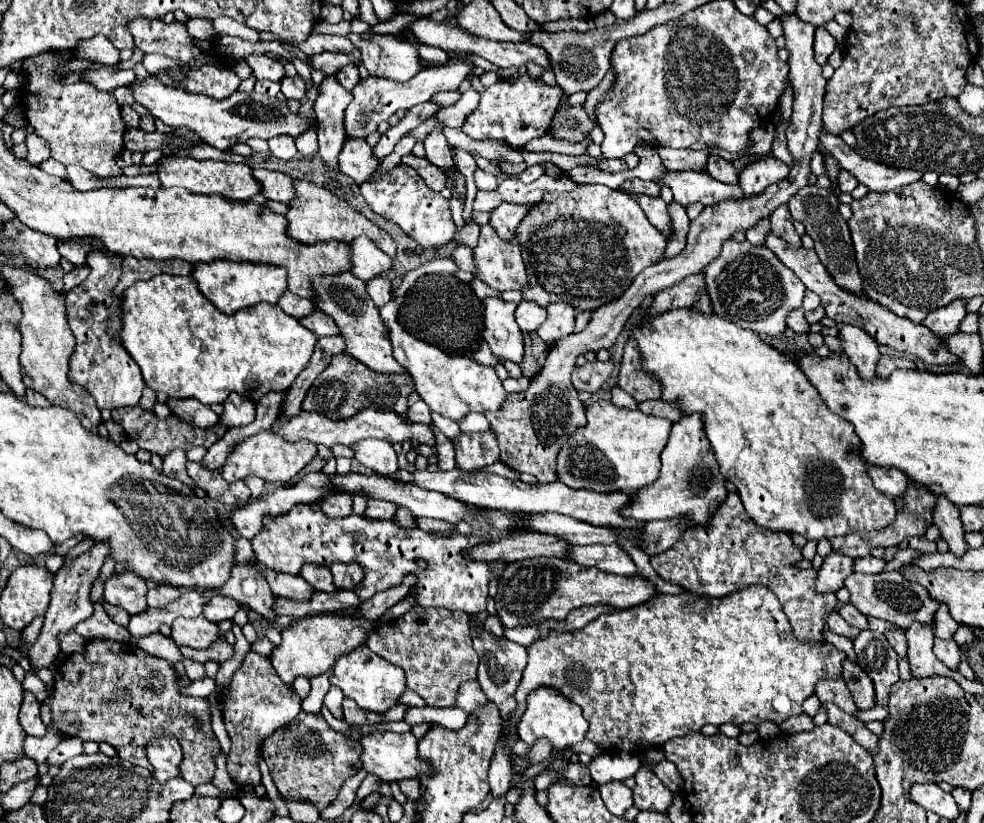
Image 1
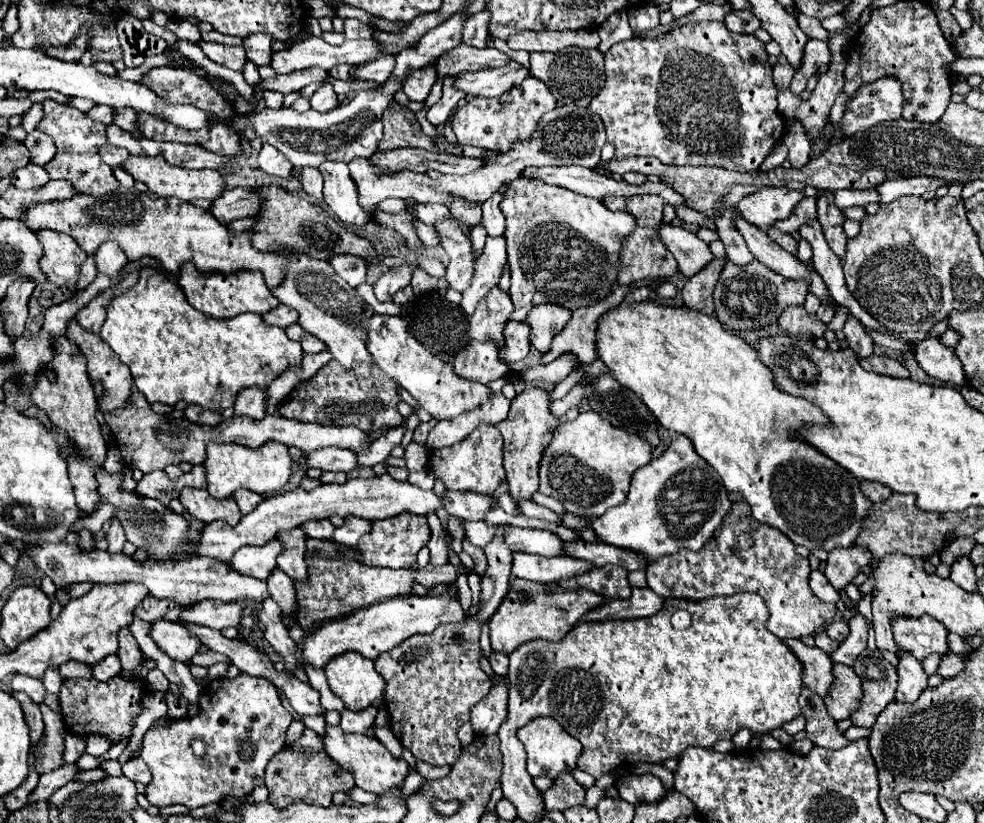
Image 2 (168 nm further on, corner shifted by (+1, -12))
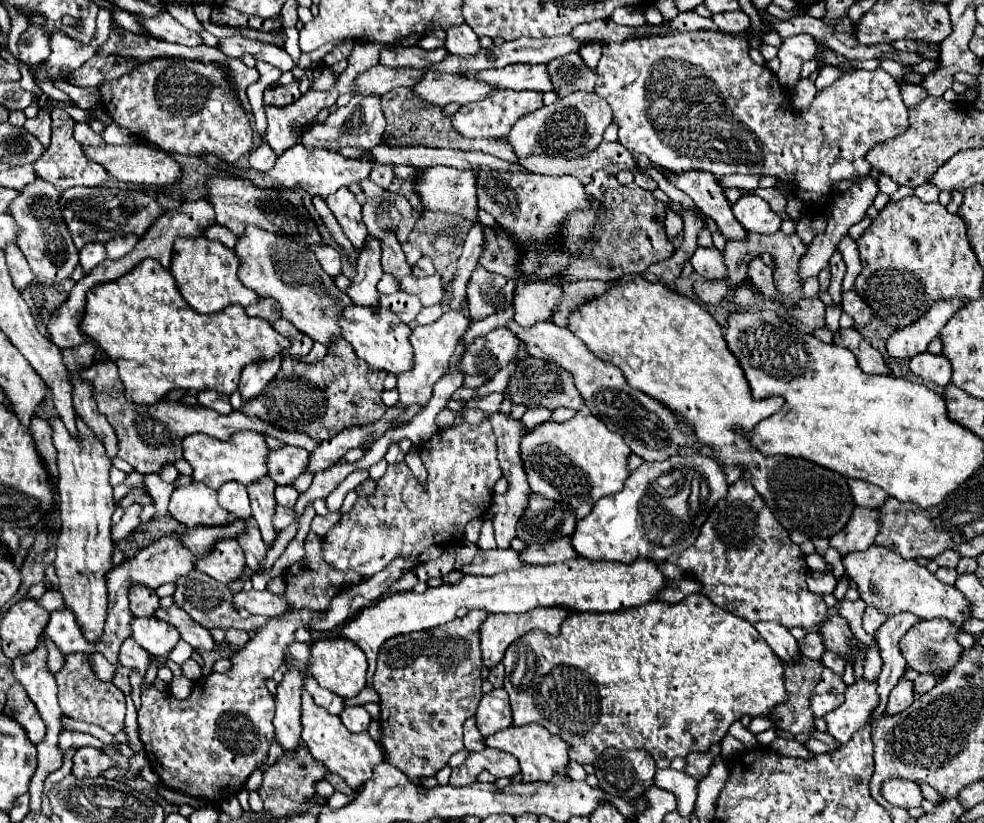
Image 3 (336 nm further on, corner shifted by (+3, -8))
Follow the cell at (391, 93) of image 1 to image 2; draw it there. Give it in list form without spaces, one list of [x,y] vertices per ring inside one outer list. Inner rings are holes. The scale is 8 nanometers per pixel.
[[[512,61],[506,67],[496,69],[482,69],[482,71],[462,71],[454,77],[454,87],[458,91],[480,95],[480,97],[498,97],[512,87],[520,85],[528,77],[528,69],[520,63]]]

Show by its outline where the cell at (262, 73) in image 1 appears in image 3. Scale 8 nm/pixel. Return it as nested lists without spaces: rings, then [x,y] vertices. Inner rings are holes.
[[[162,11],[156,17],[142,17],[140,13],[134,13],[134,19],[154,39],[168,41],[168,43],[180,43],[180,45],[186,45],[186,47],[198,47],[198,45],[202,45],[202,39],[198,37],[196,31],[190,31],[190,29],[182,27],[166,11]]]

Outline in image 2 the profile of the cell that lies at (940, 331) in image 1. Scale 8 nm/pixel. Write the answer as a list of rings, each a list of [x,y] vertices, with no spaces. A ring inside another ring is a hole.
[[[926,337],[926,339],[918,341],[914,357],[916,357],[918,365],[930,377],[954,383],[958,387],[962,387],[966,383],[966,375],[964,375],[960,359],[956,357],[954,349],[946,347],[940,341],[940,337]]]

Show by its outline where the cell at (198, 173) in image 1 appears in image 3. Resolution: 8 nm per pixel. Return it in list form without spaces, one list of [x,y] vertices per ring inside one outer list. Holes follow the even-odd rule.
[[[82,145],[82,151],[88,159],[100,163],[112,179],[122,181],[122,183],[164,187],[164,185],[172,185],[174,181],[182,177],[180,165],[166,151],[152,145],[102,145],[102,147]]]

